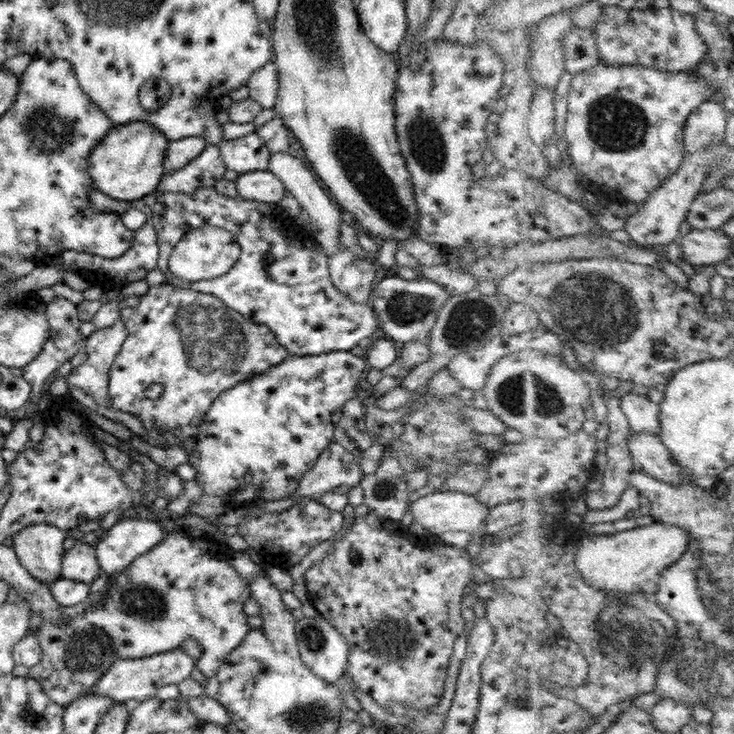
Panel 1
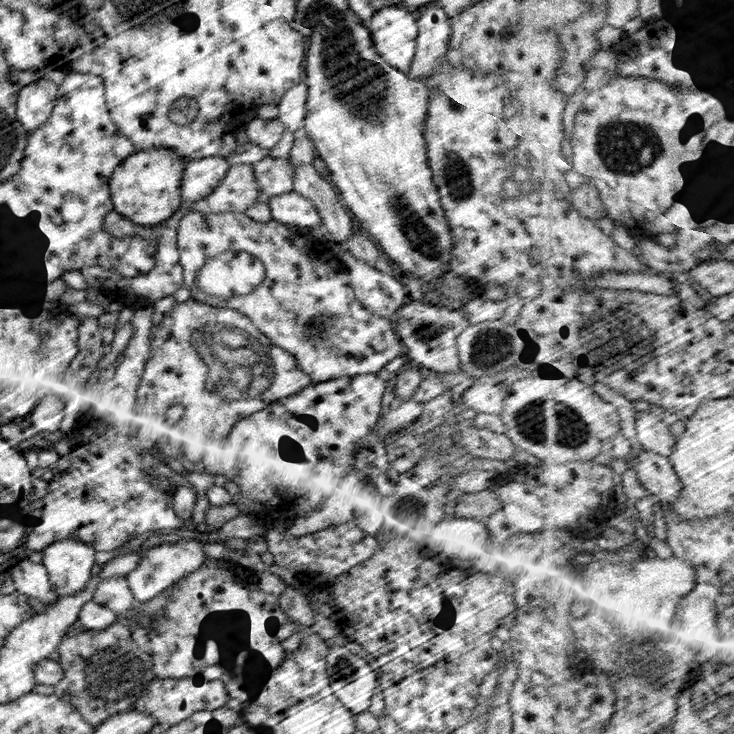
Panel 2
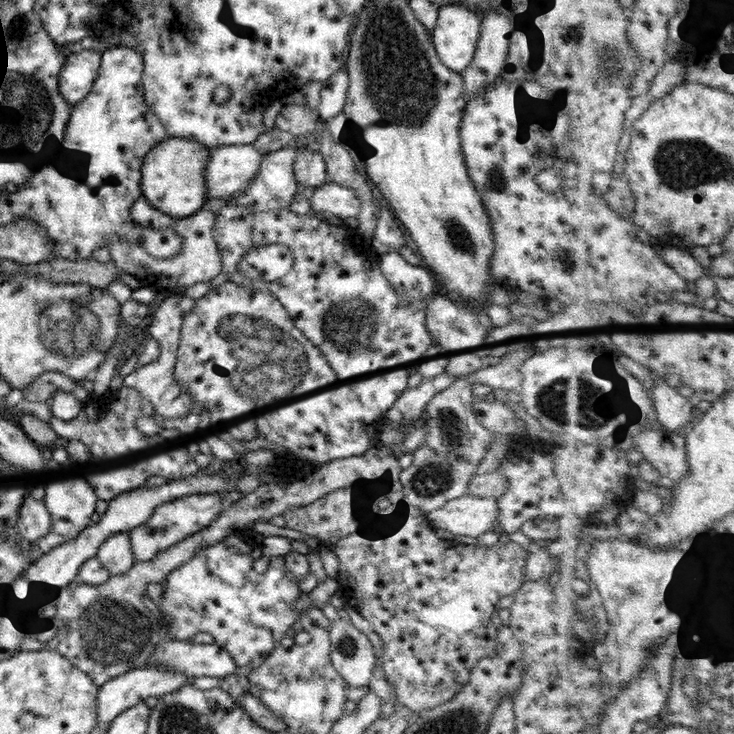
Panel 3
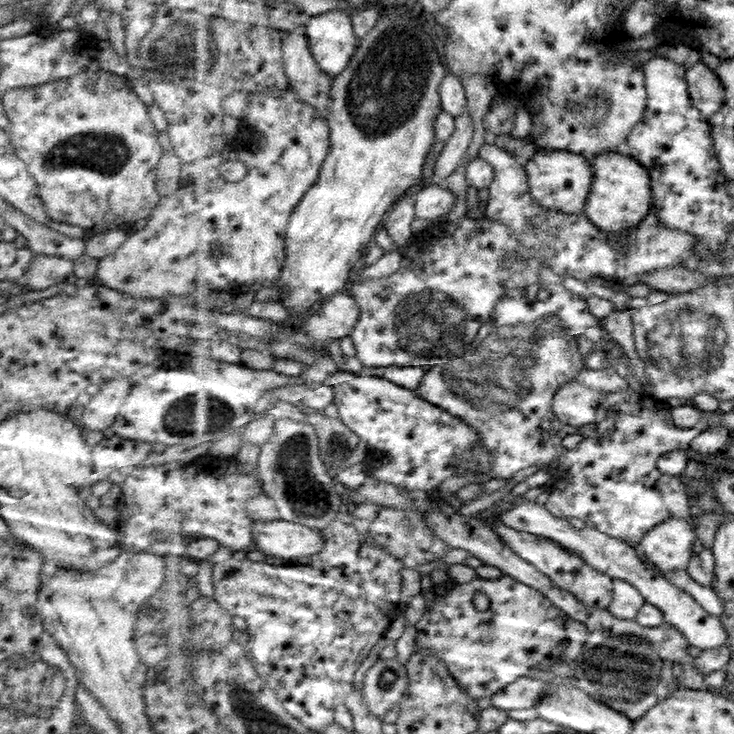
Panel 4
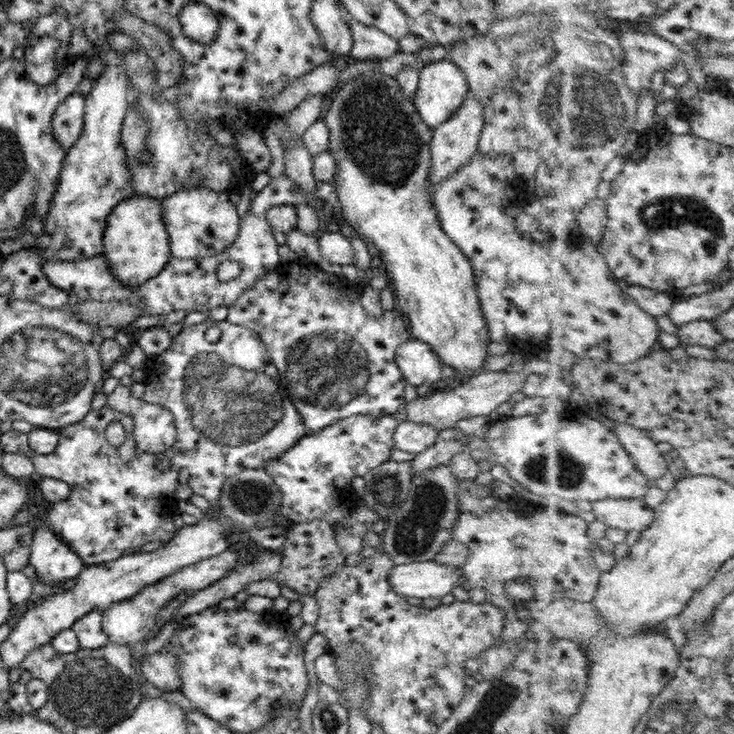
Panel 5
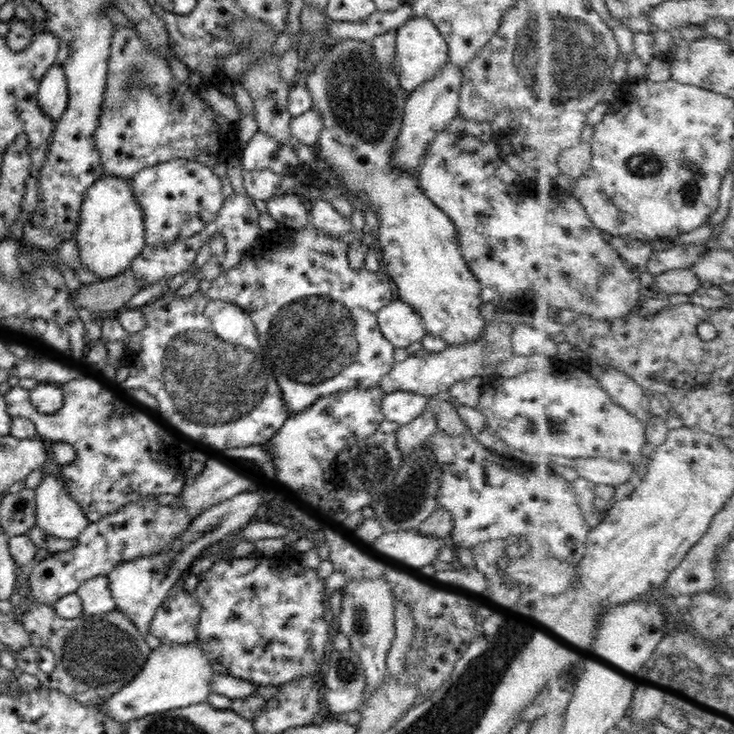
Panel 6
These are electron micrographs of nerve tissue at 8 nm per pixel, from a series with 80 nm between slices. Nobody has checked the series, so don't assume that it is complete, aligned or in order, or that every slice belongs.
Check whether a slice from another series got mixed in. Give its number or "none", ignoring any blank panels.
none

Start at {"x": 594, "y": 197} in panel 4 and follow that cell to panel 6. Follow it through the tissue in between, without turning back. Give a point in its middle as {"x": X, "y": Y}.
{"x": 109, "y": 235}

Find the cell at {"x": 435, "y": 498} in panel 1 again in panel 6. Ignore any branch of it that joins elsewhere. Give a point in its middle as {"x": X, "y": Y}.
{"x": 404, "y": 551}

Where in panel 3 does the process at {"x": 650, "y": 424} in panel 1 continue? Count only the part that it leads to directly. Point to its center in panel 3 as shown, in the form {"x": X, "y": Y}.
{"x": 674, "y": 410}

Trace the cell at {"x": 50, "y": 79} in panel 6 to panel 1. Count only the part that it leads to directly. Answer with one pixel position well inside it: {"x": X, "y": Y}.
{"x": 0, "y": 90}

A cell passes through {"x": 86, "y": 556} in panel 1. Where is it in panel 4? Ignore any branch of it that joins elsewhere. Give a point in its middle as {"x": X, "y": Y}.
{"x": 628, "y": 601}

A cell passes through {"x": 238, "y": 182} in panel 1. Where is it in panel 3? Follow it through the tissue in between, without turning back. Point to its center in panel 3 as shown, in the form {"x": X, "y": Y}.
{"x": 327, "y": 199}

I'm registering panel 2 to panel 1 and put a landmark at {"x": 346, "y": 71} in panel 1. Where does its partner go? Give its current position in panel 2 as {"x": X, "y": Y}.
{"x": 374, "y": 95}

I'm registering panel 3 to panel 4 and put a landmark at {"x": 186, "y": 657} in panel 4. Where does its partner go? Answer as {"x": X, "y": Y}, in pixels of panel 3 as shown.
{"x": 551, "y": 640}

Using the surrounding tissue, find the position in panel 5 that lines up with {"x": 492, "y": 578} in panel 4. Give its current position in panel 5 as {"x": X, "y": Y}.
{"x": 226, "y": 611}

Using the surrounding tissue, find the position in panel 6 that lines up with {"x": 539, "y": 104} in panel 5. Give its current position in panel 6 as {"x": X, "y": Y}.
{"x": 517, "y": 57}

